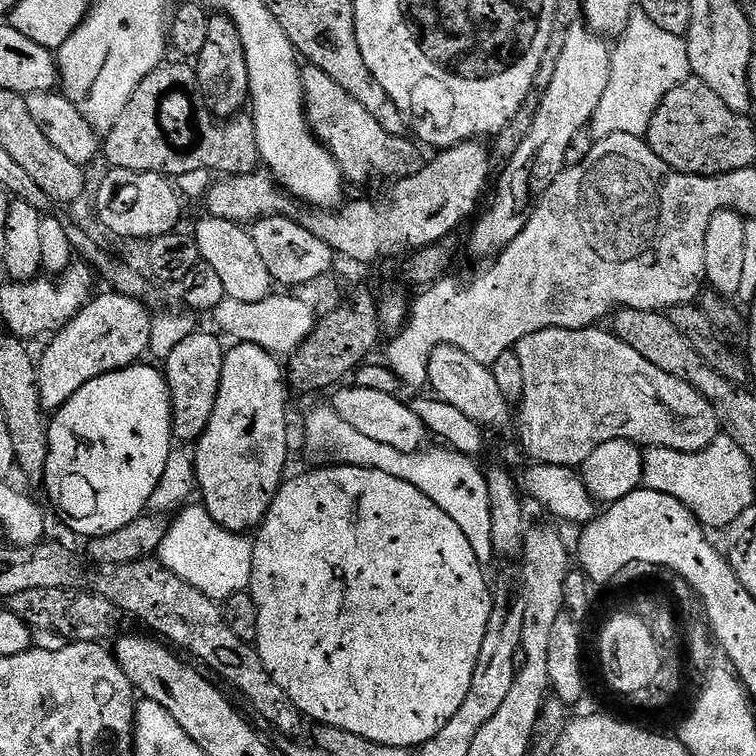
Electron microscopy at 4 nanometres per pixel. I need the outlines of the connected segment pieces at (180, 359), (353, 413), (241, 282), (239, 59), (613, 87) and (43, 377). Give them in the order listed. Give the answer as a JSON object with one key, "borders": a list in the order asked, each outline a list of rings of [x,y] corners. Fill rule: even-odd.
{"borders":[[[[189,331],[185,340],[171,351],[168,360],[163,361],[162,371],[168,377],[172,399],[172,434],[177,441],[195,442],[206,426],[210,426],[210,414],[214,414],[214,402],[218,402],[218,386],[222,382],[222,362],[226,351],[225,345],[220,345],[221,337],[216,336],[208,332]]],[[[340,386],[331,393],[330,406],[342,418],[342,422],[350,422],[354,430],[366,434],[374,442],[382,442],[382,446],[394,446],[394,450],[403,452],[421,451],[429,443],[428,427],[414,414],[411,403],[400,401],[399,395],[382,394],[379,390],[366,390],[355,386]]],[[[205,215],[194,229],[194,235],[198,242],[198,250],[203,263],[210,265],[220,275],[222,287],[226,290],[226,297],[238,302],[262,302],[262,298],[273,295],[274,281],[270,270],[266,270],[266,262],[258,255],[258,246],[254,246],[254,238],[247,227],[230,222],[226,218]]],[[[209,15],[208,36],[202,50],[194,58],[196,69],[195,91],[204,99],[203,107],[211,112],[217,120],[223,122],[239,116],[245,111],[250,97],[250,74],[246,66],[246,54],[242,50],[242,38],[238,34],[238,26],[230,22],[228,16]]],[[[633,11],[612,48],[610,82],[606,82],[602,102],[598,102],[598,110],[594,110],[592,115],[590,131],[593,137],[596,140],[610,134],[647,137],[648,127],[662,98],[691,76],[687,39],[661,30],[644,12]]],[[[115,290],[107,291],[101,296],[93,295],[83,310],[47,341],[44,353],[38,356],[38,394],[45,413],[55,413],[71,396],[78,394],[86,382],[145,359],[153,313],[148,313],[143,299]]]]}

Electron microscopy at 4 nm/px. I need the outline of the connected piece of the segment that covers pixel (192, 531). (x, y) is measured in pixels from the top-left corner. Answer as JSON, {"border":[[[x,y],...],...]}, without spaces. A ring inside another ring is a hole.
{"border":[[[200,502],[179,509],[175,519],[169,523],[158,553],[163,568],[182,578],[182,582],[190,582],[194,590],[202,590],[206,598],[217,602],[225,602],[232,595],[251,589],[252,540],[247,535],[218,526]]]}

